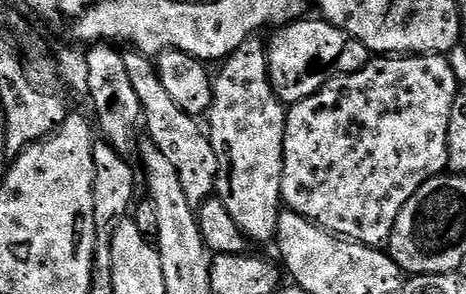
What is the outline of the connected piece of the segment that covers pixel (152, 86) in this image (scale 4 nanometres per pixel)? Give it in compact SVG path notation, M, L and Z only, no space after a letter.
M124 57L126 68L130 79L134 79L134 89L138 89L138 97L142 97L141 103L146 103L148 107L143 111L143 130L147 138L156 142L160 152L169 159L178 169L178 177L182 180L182 190L186 192L186 197L190 197L190 205L199 208L201 203L213 198L216 189L216 174L218 173L218 157L214 157L214 149L210 145L205 128L200 127L193 116L186 114L182 109L178 109L176 102L170 98L170 93L162 91L163 85L158 85L160 79L154 79L154 73L150 73L150 65L146 61L138 61L134 57Z

